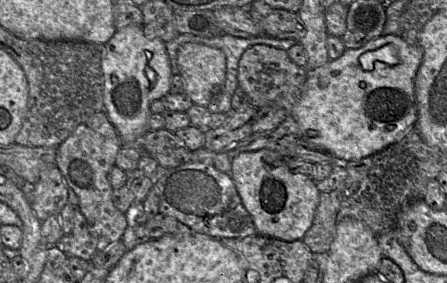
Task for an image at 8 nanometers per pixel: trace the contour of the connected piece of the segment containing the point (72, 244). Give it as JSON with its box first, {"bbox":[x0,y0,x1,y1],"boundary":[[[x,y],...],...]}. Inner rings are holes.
{"bbox":[57,207,97,261],"boundary":[[[78,207],[74,212],[72,231],[63,235],[57,244],[67,256],[76,256],[86,261],[90,261],[97,252],[87,220]]]}

